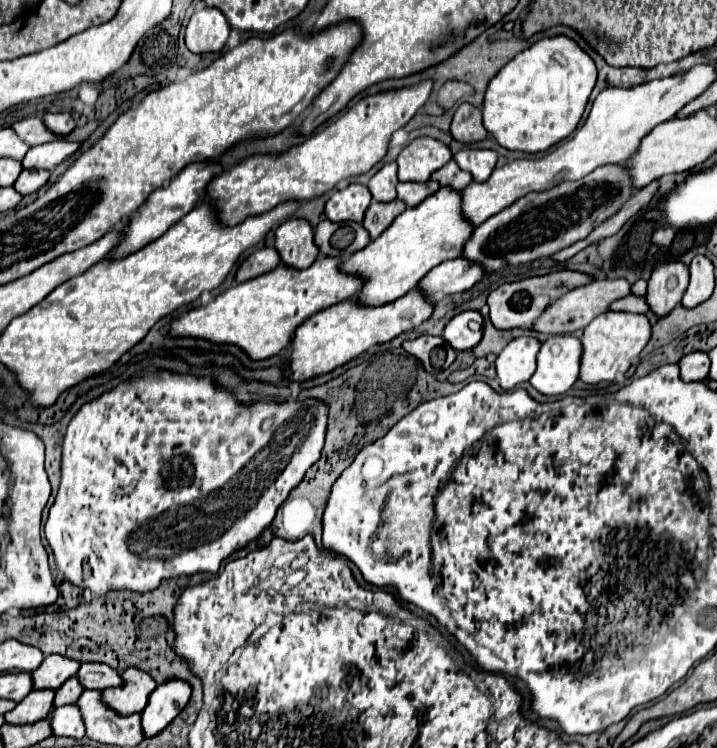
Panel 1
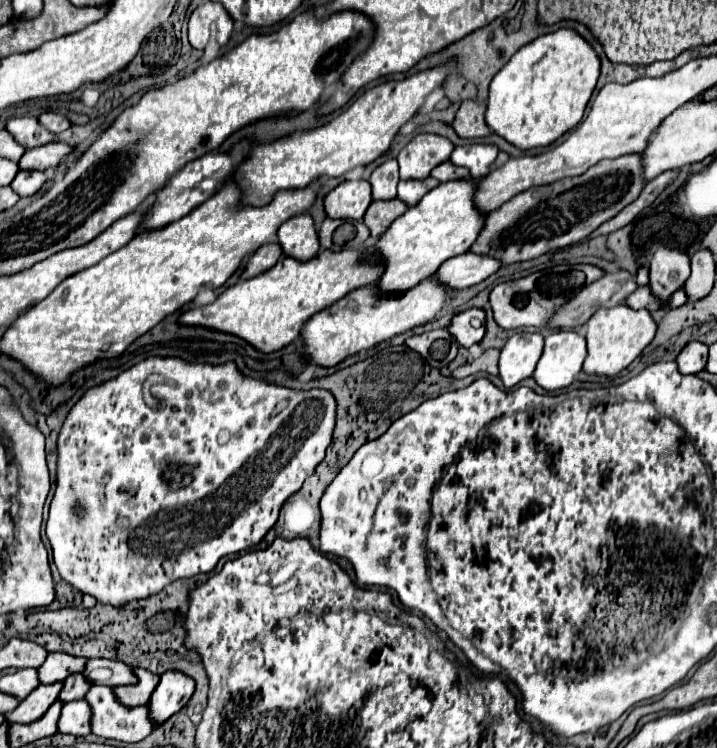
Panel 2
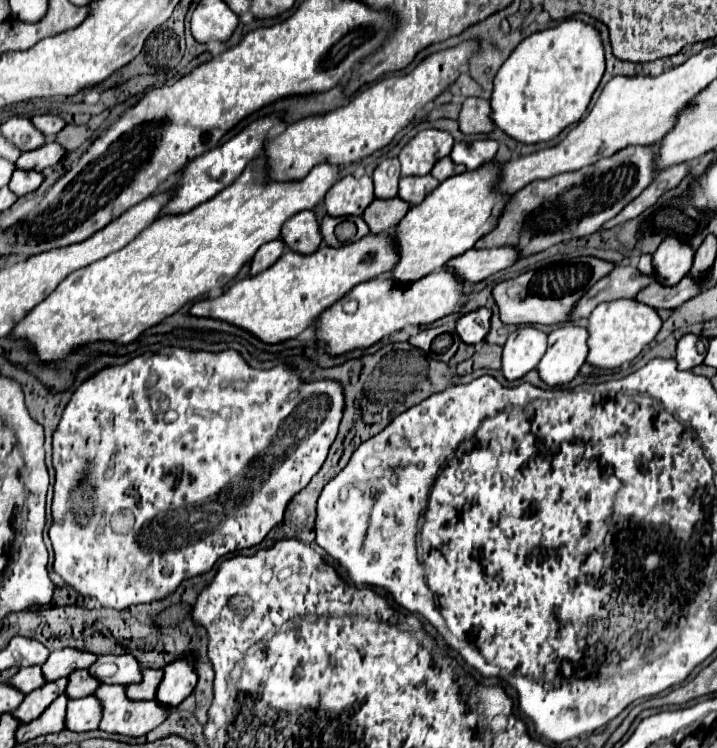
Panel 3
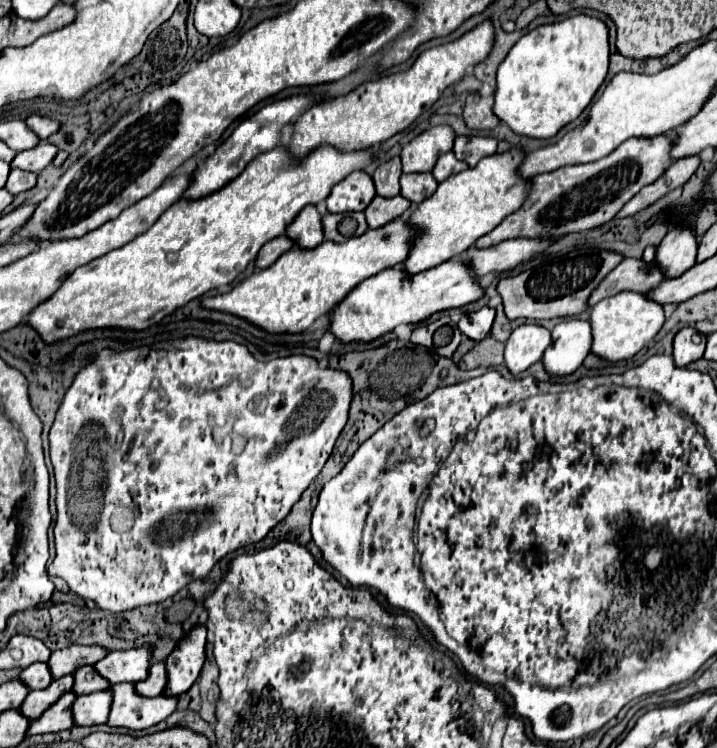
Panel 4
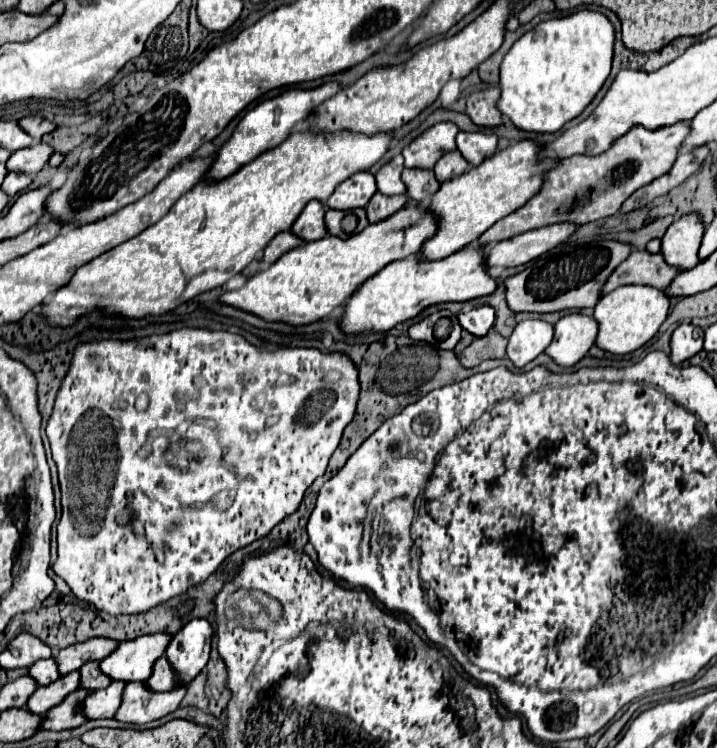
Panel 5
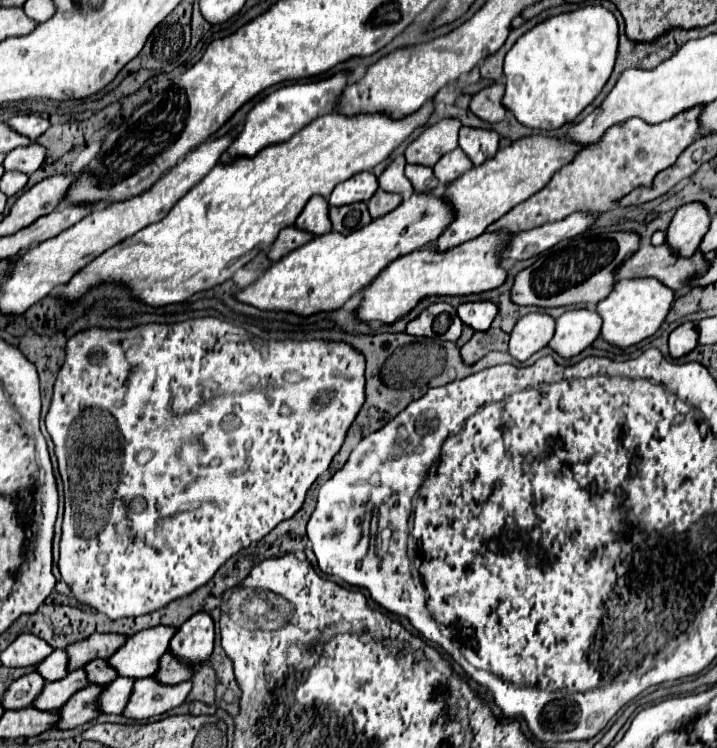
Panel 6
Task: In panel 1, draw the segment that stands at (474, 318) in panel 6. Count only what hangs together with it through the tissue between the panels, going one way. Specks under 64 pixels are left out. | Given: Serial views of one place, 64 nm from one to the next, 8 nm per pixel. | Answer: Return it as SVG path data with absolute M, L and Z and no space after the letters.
M468 310L456 314L444 328L444 338L456 350L474 348L482 340L484 318L478 310Z

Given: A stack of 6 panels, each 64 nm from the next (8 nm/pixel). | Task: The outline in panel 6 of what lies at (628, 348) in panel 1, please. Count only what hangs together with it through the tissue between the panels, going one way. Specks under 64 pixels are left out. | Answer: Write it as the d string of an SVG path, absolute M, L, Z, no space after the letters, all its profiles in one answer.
M630 278L620 280L614 290L596 306L596 312L602 316L602 338L614 346L628 348L640 340L652 336L664 322L670 306L674 302L674 292L658 278Z

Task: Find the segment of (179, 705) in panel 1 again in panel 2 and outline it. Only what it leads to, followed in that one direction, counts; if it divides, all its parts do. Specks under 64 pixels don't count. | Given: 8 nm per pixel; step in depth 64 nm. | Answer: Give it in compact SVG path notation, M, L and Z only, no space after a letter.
M180 670L164 672L148 704L152 708L152 720L156 720L156 724L162 724L172 714L176 714L190 700L194 686L196 682Z

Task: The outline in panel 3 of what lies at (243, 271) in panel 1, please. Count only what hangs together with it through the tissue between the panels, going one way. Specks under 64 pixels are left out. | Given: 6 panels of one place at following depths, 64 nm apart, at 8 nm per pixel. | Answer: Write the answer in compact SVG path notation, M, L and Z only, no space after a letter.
M282 238L272 240L272 242L266 242L264 246L260 246L260 250L256 252L256 256L252 258L250 274L254 276L254 274L258 274L258 272L270 268L270 266L272 266L280 256L282 256L284 250L286 250L286 244L284 244Z

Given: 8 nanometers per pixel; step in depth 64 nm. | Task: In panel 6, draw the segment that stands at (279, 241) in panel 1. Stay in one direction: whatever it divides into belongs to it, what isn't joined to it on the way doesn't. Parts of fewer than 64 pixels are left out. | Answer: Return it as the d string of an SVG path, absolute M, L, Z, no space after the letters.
M312 196L308 200L308 204L304 206L302 214L298 216L296 226L302 228L302 230L312 232L316 236L328 234L332 230L332 222L330 222L330 216L328 216L328 208L330 208L330 204L326 202L326 198Z

